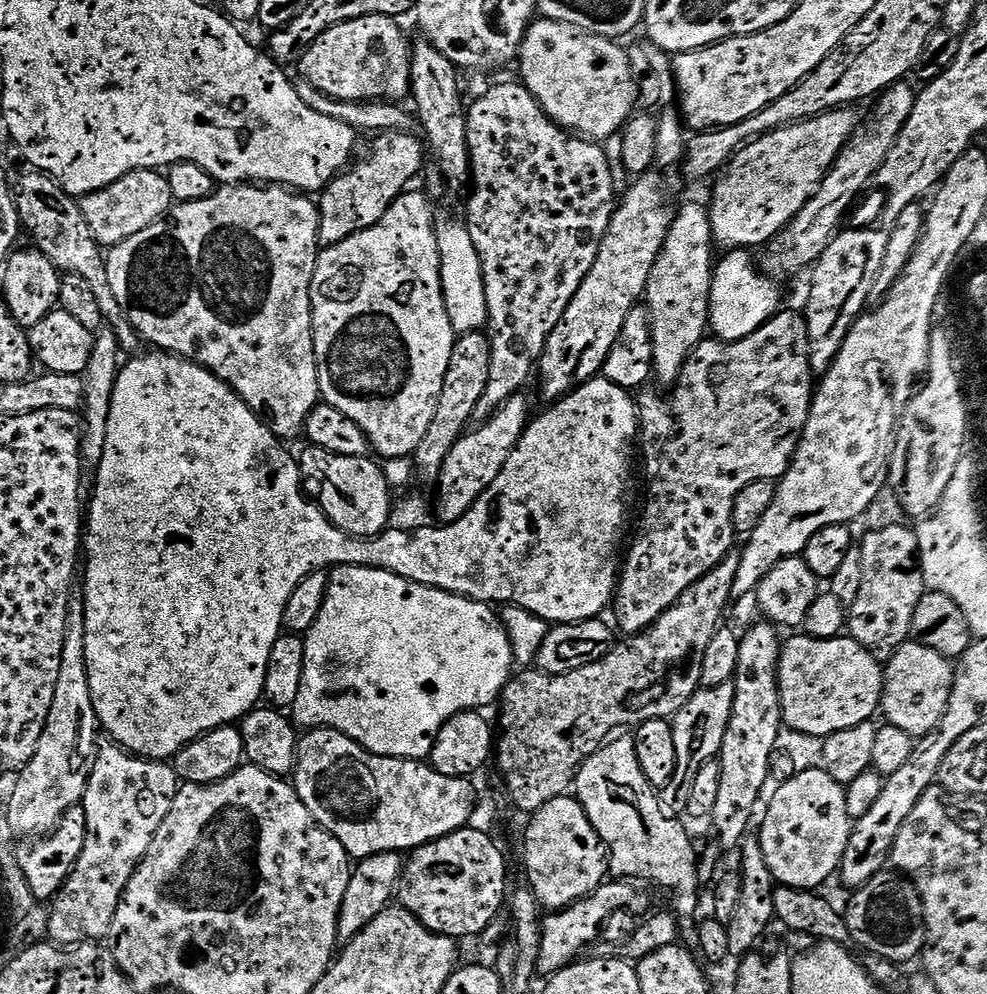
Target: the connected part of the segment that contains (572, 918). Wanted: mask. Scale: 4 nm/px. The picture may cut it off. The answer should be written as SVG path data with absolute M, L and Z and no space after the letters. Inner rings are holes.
M605 882L591 896L580 900L577 904L571 904L568 908L559 909L555 914L543 921L541 934L541 950L537 958L536 971L544 978L551 978L556 973L567 968L581 955L583 948L588 948L602 936L604 923L616 913L627 910L632 914L640 914L644 908L644 900L635 892L633 885L628 882Z

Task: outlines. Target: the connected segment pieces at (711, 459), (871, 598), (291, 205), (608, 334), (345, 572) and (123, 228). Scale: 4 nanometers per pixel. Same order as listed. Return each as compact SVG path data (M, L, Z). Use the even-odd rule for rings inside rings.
M777 311L772 319L762 325L753 336L745 340L731 342L719 338L705 338L696 345L692 355L684 363L684 369L676 379L671 389L672 397L667 400L664 396L655 396L654 393L645 391L644 397L638 400L638 444L644 447L644 476L648 479L648 500L644 514L640 520L640 529L628 548L628 557L623 557L622 567L618 572L618 591L614 597L616 608L615 623L620 623L619 631L627 634L639 634L652 627L668 609L675 607L686 592L695 587L706 574L717 568L721 562L733 551L732 543L738 540L735 526L735 502L743 491L752 483L760 481L779 482L788 473L792 460L796 456L798 441L804 436L804 427L812 409L814 395L814 373L810 366L810 338L808 337L808 321L803 315L796 312Z
M907 523L874 529L865 536L864 545L859 545L858 548L862 562L862 590L858 590L858 598L851 604L847 613L846 628L852 639L859 642L871 656L881 662L887 662L903 644L909 643L913 635L915 610L926 593L923 570L920 569L919 542L915 531Z
M224 186L224 187L221 187L221 188L220 188L220 189L219 189L219 190L216 190L216 191L214 191L214 193L213 193L213 194L212 194L212 195L210 195L210 196L209 196L209 197L207 197L207 199L205 199L205 200L198 200L198 201L190 201L190 202L188 202L188 203L177 203L177 204L176 204L176 205L175 205L175 207L173 207L173 208L172 208L172 209L171 209L171 212L170 212L170 215L169 215L169 216L168 216L168 217L167 217L167 220L166 220L166 222L174 222L174 224L176 224L176 228L180 228L180 234L174 234L174 236L180 236L180 306L172 306L172 320L168 320L168 318L148 318L148 314L142 314L142 312L134 312L134 323L135 323L135 326L136 326L136 331L137 331L137 332L139 332L139 333L140 333L140 335L141 335L141 337L143 337L143 339L144 339L144 340L145 340L145 341L147 341L147 343L148 343L148 340L149 340L149 342L150 342L150 343L152 343L152 346L155 346L155 347L156 347L156 348L157 348L157 349L160 349L160 350L163 350L163 351L165 351L165 352L167 352L167 353L169 353L169 354L171 354L171 355L174 355L174 356L183 356L183 357L184 357L184 359L185 359L185 360L193 360L193 361L194 361L194 362L195 362L195 364L200 364L200 365L202 365L202 366L203 366L203 367L204 367L204 368L205 368L205 369L206 369L206 370L210 370L210 371L211 371L211 372L213 372L213 373L214 373L214 375L215 375L215 376L216 376L216 377L217 377L217 378L219 378L219 380L221 380L221 381L222 381L222 382L226 382L226 383L227 383L227 384L228 384L228 385L230 385L230 386L231 386L231 387L232 387L232 388L233 388L233 389L234 389L234 390L235 390L235 391L236 391L236 393L237 393L237 394L238 394L238 395L240 395L240 397L241 397L241 398L242 398L242 402L246 402L246 406L250 406L250 410L251 410L251 411L252 411L252 412L254 412L254 413L256 413L256 415L257 415L257 416L259 416L259 417L261 417L261 418L263 418L263 419L264 419L264 420L265 420L265 421L266 421L266 423L267 423L267 425L268 425L268 427L269 427L269 428L271 428L271 430L272 430L272 432L273 432L273 434L275 434L275 436L278 436L278 437L280 437L280 439L281 439L281 441L284 441L284 442L289 442L289 441L288 441L288 440L292 440L292 439L294 439L294 438L295 438L295 436L296 436L296 435L298 435L298 434L299 434L299 432L300 432L300 435L301 435L301 433L303 433L303 432L304 432L304 431L305 431L305 428L306 428L306 425L307 425L307 422L308 422L308 416L309 416L309 414L311 414L311 412L312 412L312 411L314 411L314 409L315 409L315 408L316 408L316 405L317 405L317 404L319 404L319 403L321 403L321 400L322 400L322 397L321 397L321 394L320 394L320 387L319 387L319 386L318 386L318 366L317 366L317 365L316 365L316 347L315 347L315 346L314 346L314 338L313 338L313 337L312 337L312 283L313 283L313 282L314 282L314 274L315 274L315 273L316 273L316 266L317 266L317 263L318 263L318 261L319 261L319 259L320 259L320 253L321 253L321 251L322 251L322 245L321 245L321 243L320 243L320 210L319 210L319 207L318 207L318 204L317 204L317 201L316 201L316 200L315 200L315 199L312 199L312 198L309 198L309 197L308 197L308 196L307 196L307 195L304 195L304 194L301 194L301 193L299 193L299 192L297 192L297 191L295 191L295 190L289 190L289 189L287 189L287 188L285 188L285 187L283 187L283 186Z
M651 170L641 175L635 181L637 184L625 196L623 193L622 199L617 203L616 212L612 215L610 226L602 238L602 246L590 274L586 274L582 286L578 286L578 294L574 294L566 314L560 319L558 326L554 326L546 342L544 353L540 355L538 380L540 376L540 388L549 402L563 400L581 384L601 375L604 363L612 353L612 347L618 342L628 315L641 303L642 297L648 291L648 279L656 265L656 259L660 257L674 217L673 209L670 210L664 205L664 184L655 174L656 172Z
M344 566L339 569L332 590L327 591L323 610L319 620L303 637L304 641L304 681L294 705L294 720L301 729L333 728L358 742L367 752L379 756L397 756L403 760L427 761L432 755L432 741L436 738L445 722L459 715L460 712L484 710L487 704L495 705L501 699L504 687L513 675L514 659L511 640L504 629L499 615L489 605L480 604L477 600L467 600L465 596L455 596L453 592L443 592L430 586L422 586L390 574L377 568L353 568Z
M156 170L131 172L112 184L112 187L104 188L101 192L92 192L79 201L86 226L90 226L90 234L94 234L96 241L108 250L115 244L124 244L127 240L134 239L135 236L143 237L143 232L151 224L159 225L169 215L173 204L167 175Z

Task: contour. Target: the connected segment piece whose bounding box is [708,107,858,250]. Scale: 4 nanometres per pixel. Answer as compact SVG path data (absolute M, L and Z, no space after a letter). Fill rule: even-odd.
M851 107L835 108L833 112L779 128L745 144L715 181L716 189L708 208L715 243L724 250L753 250L775 238L803 210L808 199L815 196L824 173L856 131L858 121L852 112L855 111Z

